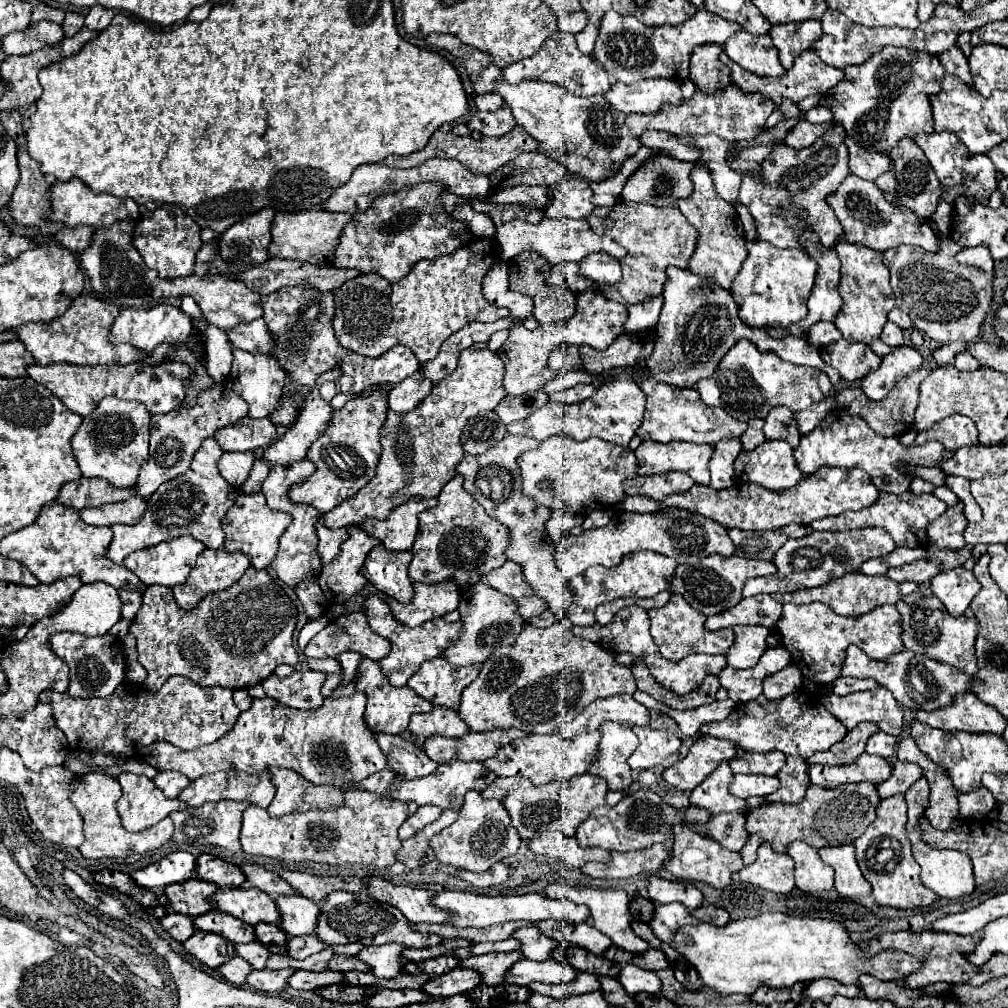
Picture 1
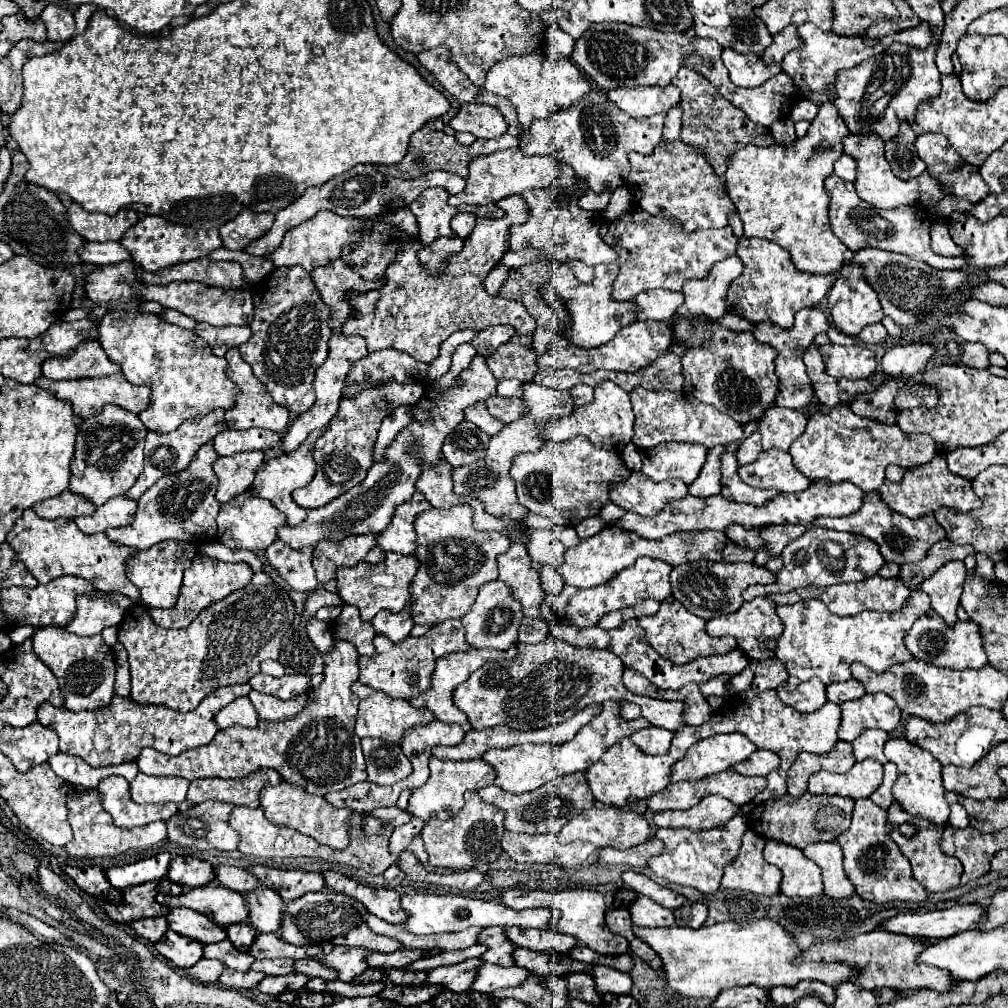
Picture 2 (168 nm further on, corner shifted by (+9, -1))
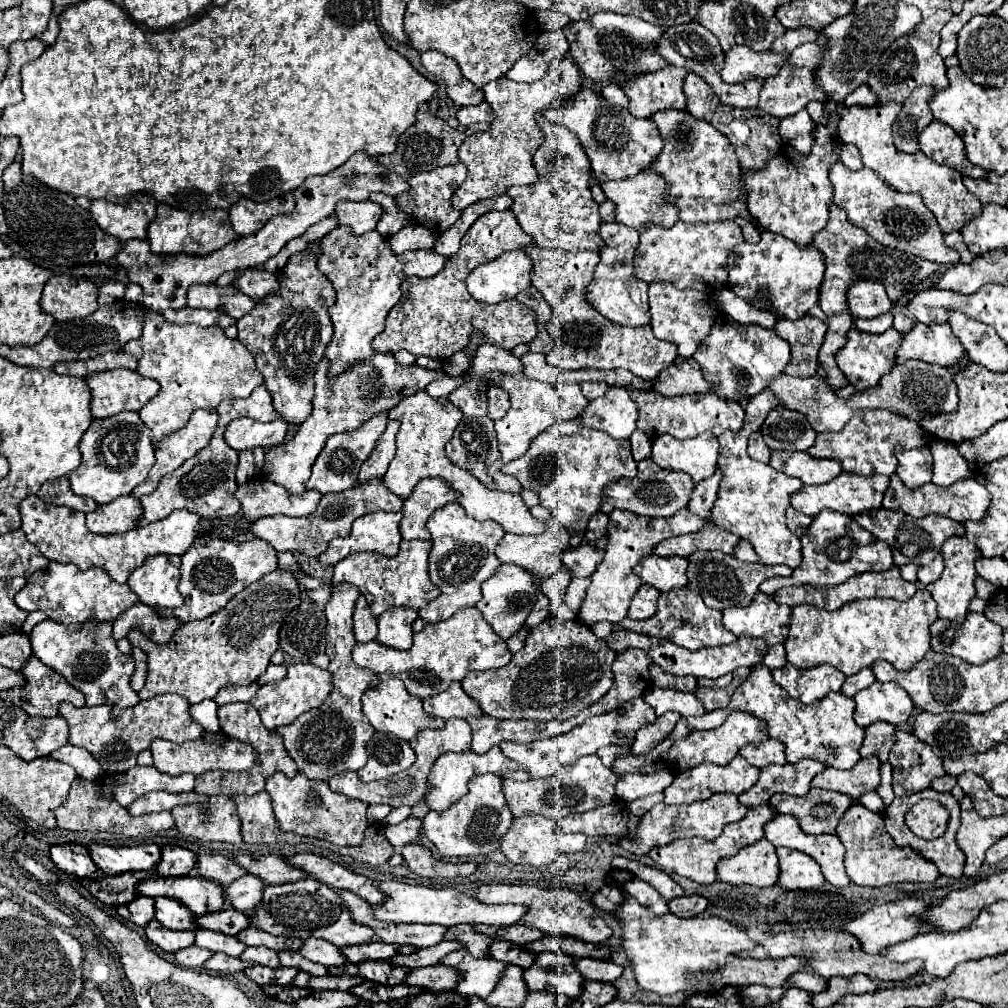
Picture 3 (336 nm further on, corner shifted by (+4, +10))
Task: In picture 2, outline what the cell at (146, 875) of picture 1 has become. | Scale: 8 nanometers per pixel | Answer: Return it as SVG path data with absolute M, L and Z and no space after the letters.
M158 853L156 857L142 859L124 867L106 869L108 881L114 883L116 889L124 891L134 885L142 885L148 881L160 881L168 875L170 869L170 853Z

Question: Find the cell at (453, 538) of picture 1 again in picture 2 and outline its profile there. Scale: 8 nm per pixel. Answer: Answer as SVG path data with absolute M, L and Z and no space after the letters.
M454 505L450 509L432 507L416 517L416 551L420 569L412 579L412 617L416 623L438 625L446 619L460 619L476 599L476 589L496 579L496 555L504 553L512 541L498 531L478 531L472 525L472 507Z

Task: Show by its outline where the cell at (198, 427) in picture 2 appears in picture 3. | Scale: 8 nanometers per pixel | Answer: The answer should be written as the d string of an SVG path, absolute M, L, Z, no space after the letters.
M215 408L193 412L193 416L189 418L185 428L173 432L173 436L167 436L155 448L155 458L157 458L155 466L151 468L145 484L139 484L131 494L135 498L151 494L165 474L177 470L187 458L191 458L199 450L203 450L209 444L213 432L217 428L217 418L219 416L217 416Z

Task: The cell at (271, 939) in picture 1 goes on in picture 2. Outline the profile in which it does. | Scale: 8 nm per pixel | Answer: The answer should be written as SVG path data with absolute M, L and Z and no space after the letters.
M238 923L238 925L232 925L232 927L226 927L228 931L228 939L232 941L232 945L244 953L250 951L254 939L256 939L256 931L250 923Z

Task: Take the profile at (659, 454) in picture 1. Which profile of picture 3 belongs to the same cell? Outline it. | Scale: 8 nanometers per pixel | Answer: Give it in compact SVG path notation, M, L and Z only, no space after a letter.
M663 434L653 440L653 462L665 470L685 472L691 480L703 482L717 470L719 442L713 434L701 434L689 440L677 440Z

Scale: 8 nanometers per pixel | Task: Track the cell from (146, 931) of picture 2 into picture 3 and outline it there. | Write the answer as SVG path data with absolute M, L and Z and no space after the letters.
M137 896L131 904L117 906L115 912L135 926L145 926L149 924L149 920L153 920L153 900Z

